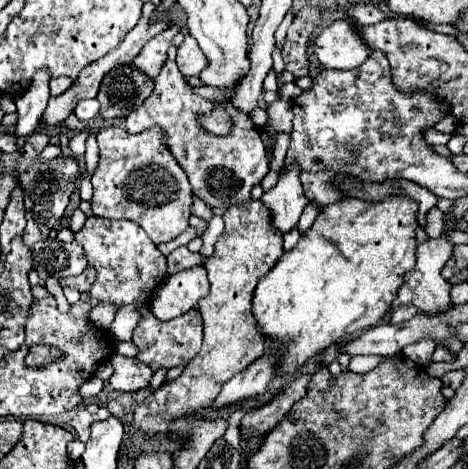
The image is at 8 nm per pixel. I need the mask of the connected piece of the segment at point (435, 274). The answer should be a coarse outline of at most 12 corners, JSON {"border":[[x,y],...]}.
{"border":[[444,229],[440,239],[418,245],[418,261],[406,273],[390,311],[406,303],[426,315],[452,305],[440,275],[452,257]]}

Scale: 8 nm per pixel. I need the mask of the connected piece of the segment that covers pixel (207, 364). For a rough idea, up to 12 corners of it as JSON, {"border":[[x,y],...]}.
{"border":[[260,199],[228,207],[204,263],[202,349],[134,411],[166,435],[266,351],[258,281],[284,253]]}

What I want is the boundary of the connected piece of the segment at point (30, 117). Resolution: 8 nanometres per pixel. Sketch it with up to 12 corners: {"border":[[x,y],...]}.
{"border":[[36,71],[28,91],[16,99],[16,137],[38,127],[50,99],[52,75]]}

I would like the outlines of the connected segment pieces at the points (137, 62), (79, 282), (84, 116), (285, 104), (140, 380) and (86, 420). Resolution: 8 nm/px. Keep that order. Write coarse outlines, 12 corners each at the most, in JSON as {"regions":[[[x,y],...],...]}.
{"regions":[[[170,27],[150,39],[132,61],[148,79],[156,79],[172,37],[182,31]],[[86,267],[82,275],[62,279],[62,287],[84,293],[94,283],[96,269]],[[82,99],[76,105],[76,117],[90,121],[98,117],[98,99]],[[274,101],[266,109],[266,131],[278,135],[292,131],[292,103]],[[114,353],[110,385],[116,391],[138,391],[150,385],[154,371]],[[80,409],[72,419],[76,439],[88,441],[94,417]]]}

